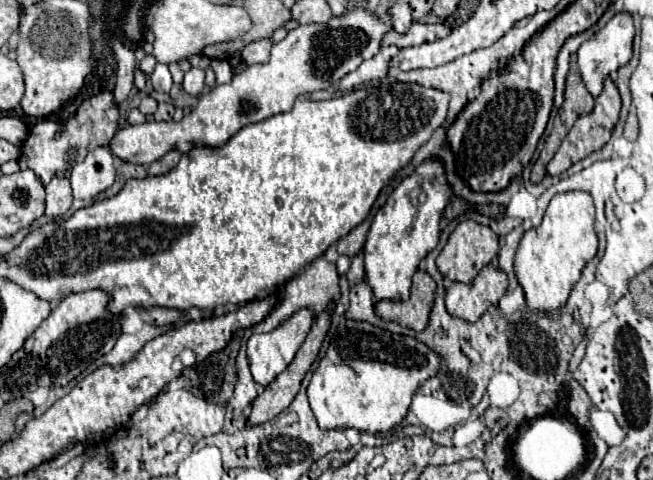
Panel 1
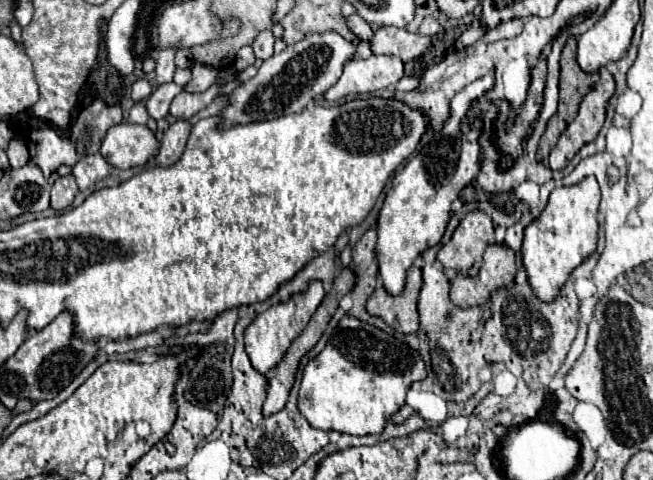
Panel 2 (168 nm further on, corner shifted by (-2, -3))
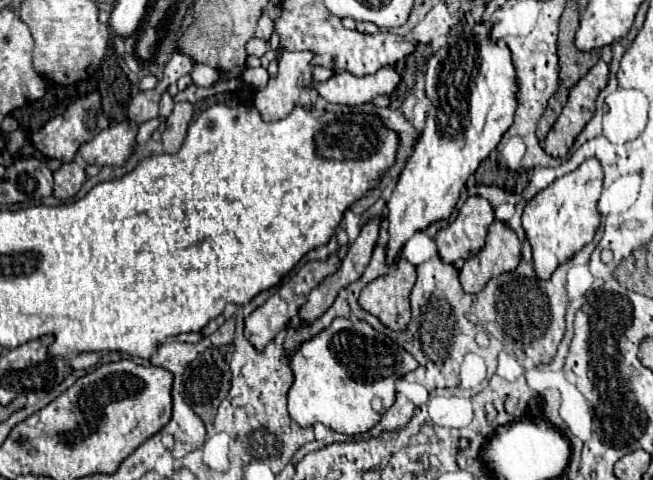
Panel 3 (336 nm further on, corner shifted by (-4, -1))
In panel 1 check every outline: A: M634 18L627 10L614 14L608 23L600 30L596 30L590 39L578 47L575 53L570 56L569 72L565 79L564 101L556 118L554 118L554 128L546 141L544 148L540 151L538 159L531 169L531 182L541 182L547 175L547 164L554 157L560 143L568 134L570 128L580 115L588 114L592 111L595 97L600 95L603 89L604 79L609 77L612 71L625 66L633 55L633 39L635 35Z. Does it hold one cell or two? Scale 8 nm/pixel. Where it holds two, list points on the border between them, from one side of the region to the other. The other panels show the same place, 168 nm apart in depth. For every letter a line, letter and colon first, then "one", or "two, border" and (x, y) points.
A: two, border (576, 52), (576, 65), (579, 75), (585, 88), (594, 97)

